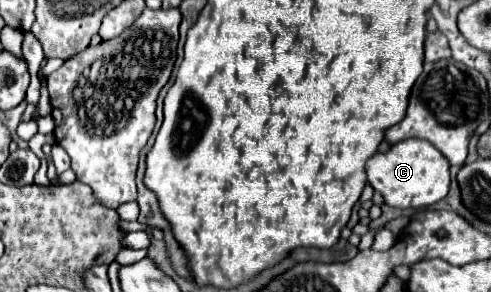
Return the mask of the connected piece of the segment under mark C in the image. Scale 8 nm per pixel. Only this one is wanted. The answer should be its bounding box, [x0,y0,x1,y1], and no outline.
[366,138,450,210]

